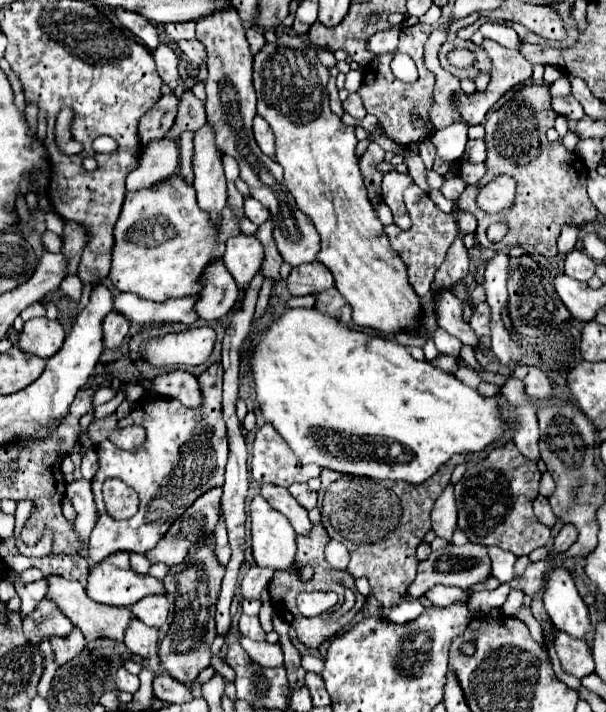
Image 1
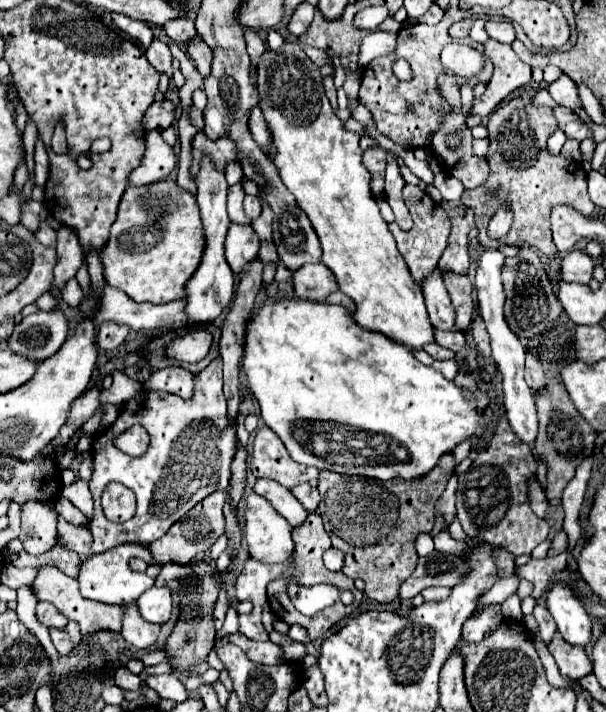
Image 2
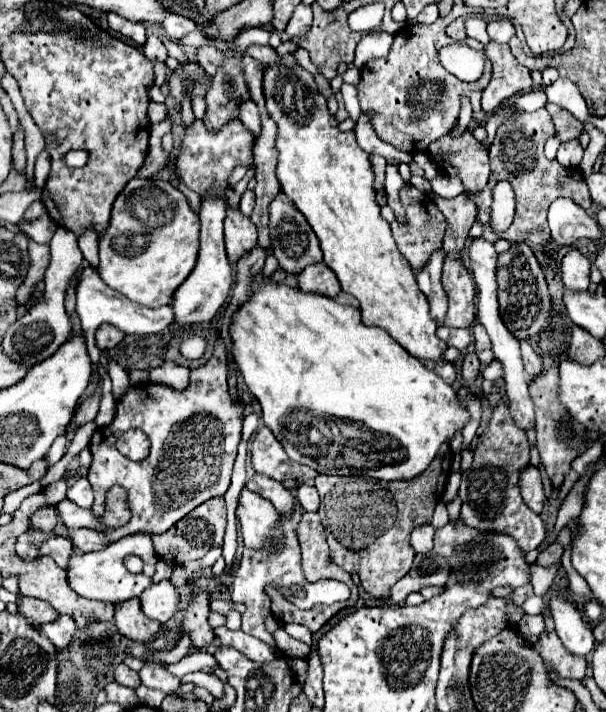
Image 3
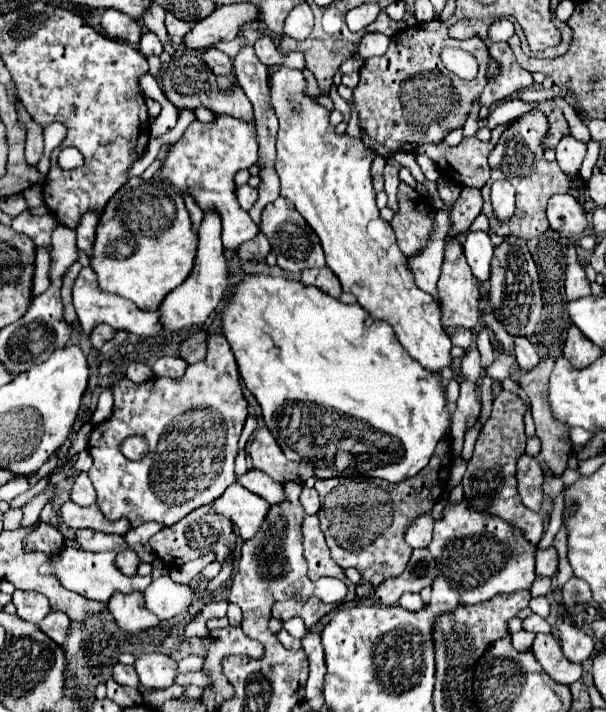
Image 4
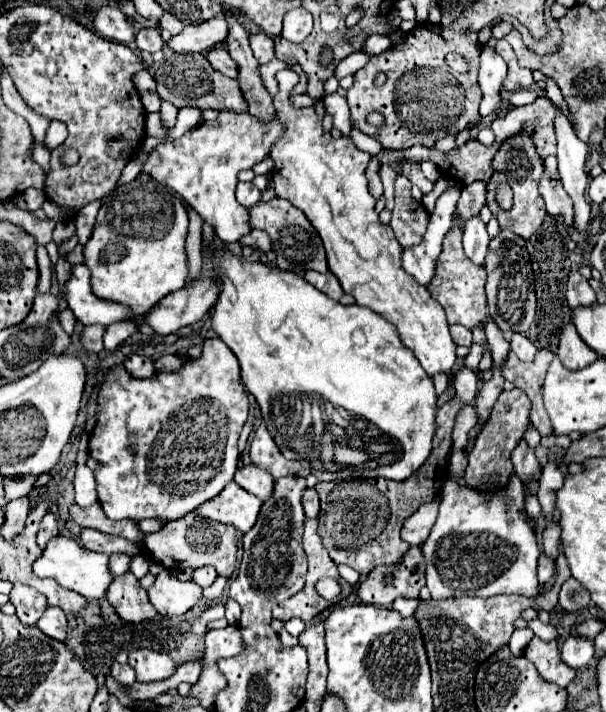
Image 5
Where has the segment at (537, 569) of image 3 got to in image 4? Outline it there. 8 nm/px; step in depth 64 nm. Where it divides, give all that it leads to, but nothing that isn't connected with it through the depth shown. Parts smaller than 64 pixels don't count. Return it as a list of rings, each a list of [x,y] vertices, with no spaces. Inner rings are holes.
[[[536,574],[536,580],[532,584],[532,596],[544,596],[550,590],[550,586],[552,586],[552,578]]]

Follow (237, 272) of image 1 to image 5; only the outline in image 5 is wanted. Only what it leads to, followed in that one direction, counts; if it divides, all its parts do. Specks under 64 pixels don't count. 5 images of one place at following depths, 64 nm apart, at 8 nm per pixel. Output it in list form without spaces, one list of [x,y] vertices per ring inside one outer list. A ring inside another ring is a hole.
[[[220,112],[212,124],[202,122],[200,126],[188,130],[180,142],[166,142],[158,146],[146,160],[144,172],[162,186],[170,186],[206,222],[214,224],[216,236],[222,242],[238,242],[252,228],[248,224],[248,210],[238,204],[234,196],[238,184],[236,176],[240,170],[262,162],[270,154],[270,148],[278,140],[280,132],[282,128],[278,118],[270,124],[270,128],[264,128],[264,124],[250,114]]]

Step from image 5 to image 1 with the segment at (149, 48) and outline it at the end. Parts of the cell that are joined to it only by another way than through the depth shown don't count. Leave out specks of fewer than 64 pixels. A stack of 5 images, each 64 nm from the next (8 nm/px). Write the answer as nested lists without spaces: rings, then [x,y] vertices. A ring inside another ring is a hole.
[[[162,44],[154,52],[154,60],[156,60],[156,68],[158,68],[158,74],[164,80],[164,84],[170,86],[170,90],[176,90],[178,82],[180,82],[180,74],[178,74],[180,58],[176,56],[176,52],[170,46]]]

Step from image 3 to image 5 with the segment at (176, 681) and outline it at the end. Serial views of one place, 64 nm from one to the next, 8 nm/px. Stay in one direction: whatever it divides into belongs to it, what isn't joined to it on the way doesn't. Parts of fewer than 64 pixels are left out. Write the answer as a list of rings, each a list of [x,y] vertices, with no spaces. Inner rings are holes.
[[[136,650],[130,654],[128,662],[136,670],[140,682],[166,680],[178,668],[166,652],[154,652],[154,650]]]

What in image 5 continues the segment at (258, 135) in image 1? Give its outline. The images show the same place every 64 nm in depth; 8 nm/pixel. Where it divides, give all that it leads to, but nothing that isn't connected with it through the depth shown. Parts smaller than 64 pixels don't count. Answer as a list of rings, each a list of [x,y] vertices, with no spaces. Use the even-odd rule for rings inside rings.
[[[172,52],[172,64],[164,62],[156,70],[158,96],[172,102],[176,108],[192,106],[192,108],[212,108],[212,110],[230,110],[230,112],[248,112],[248,104],[240,92],[238,80],[220,76],[214,68],[210,68],[208,60],[202,54],[186,54]]]

